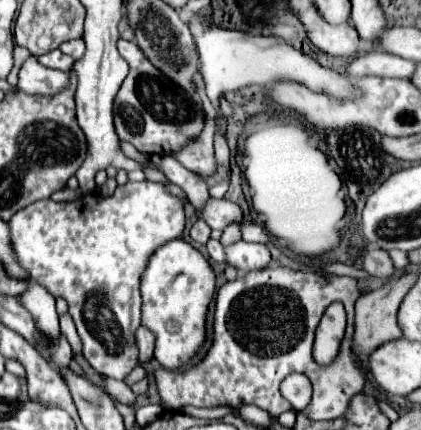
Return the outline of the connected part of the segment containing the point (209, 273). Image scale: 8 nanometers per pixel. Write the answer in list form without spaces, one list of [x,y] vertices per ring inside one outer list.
[[[176,239],[162,245],[142,275],[142,325],[154,333],[154,357],[166,369],[186,367],[206,341],[206,313],[214,299],[216,273],[190,243]]]

